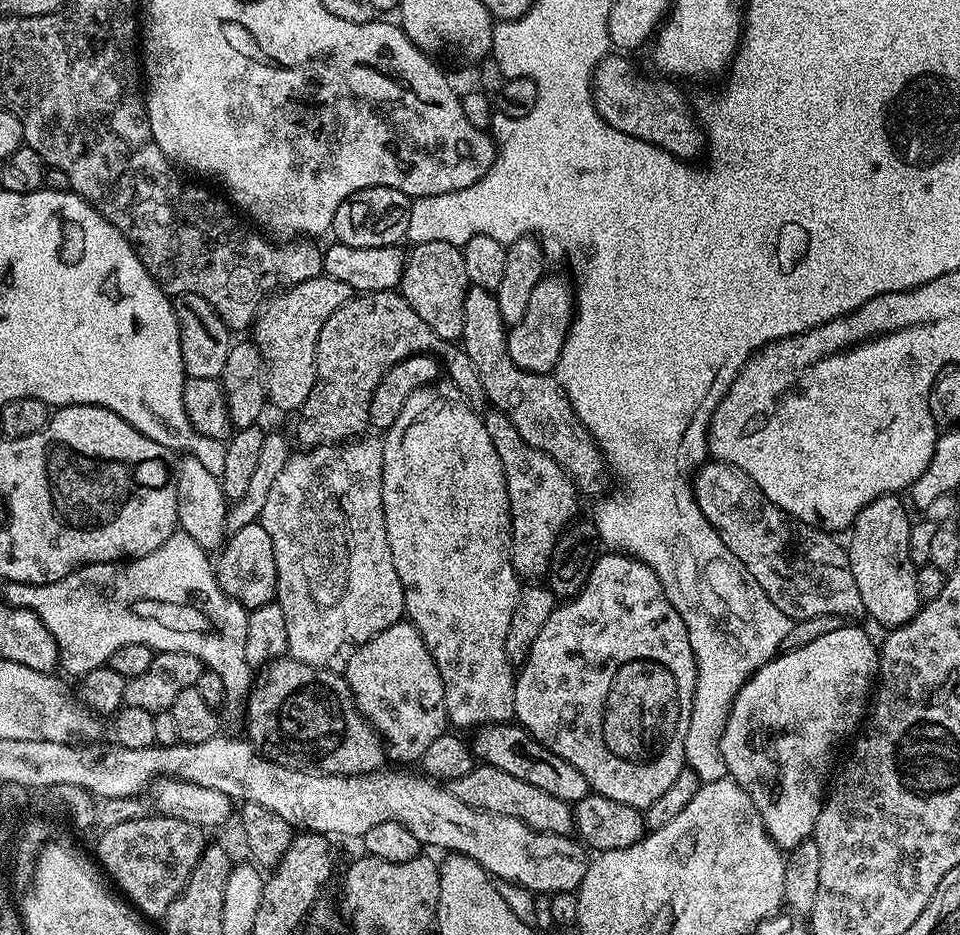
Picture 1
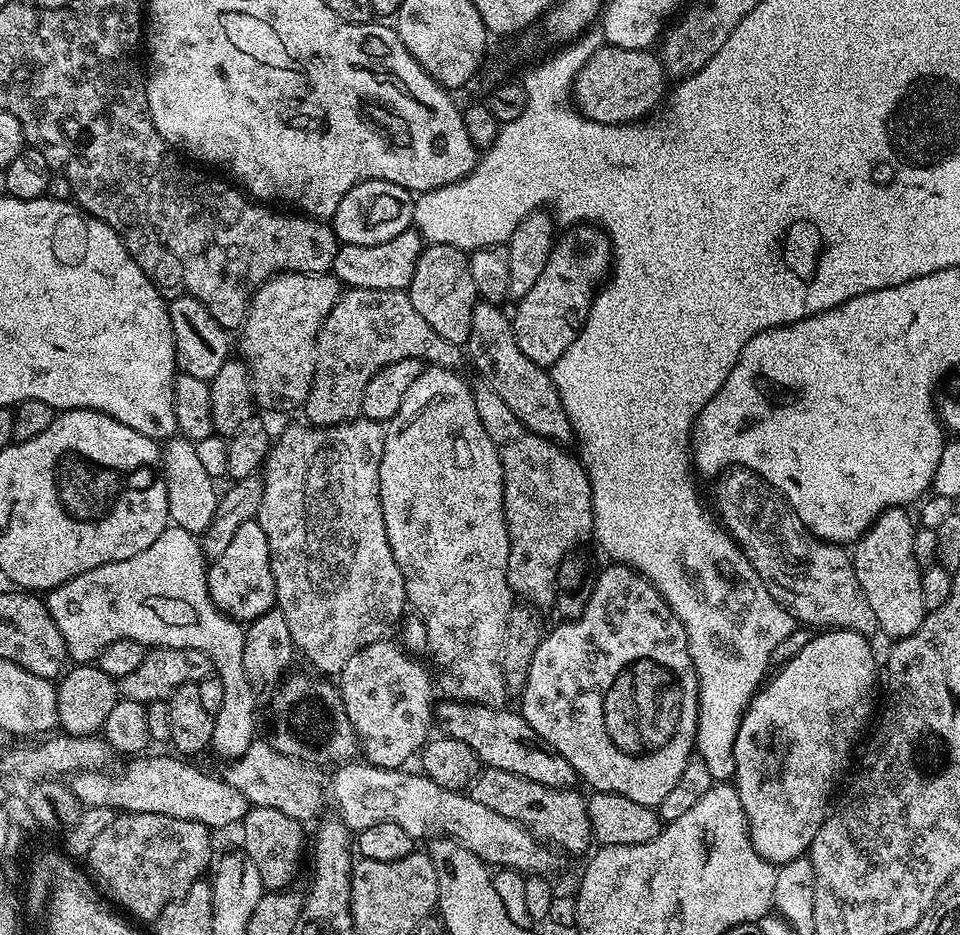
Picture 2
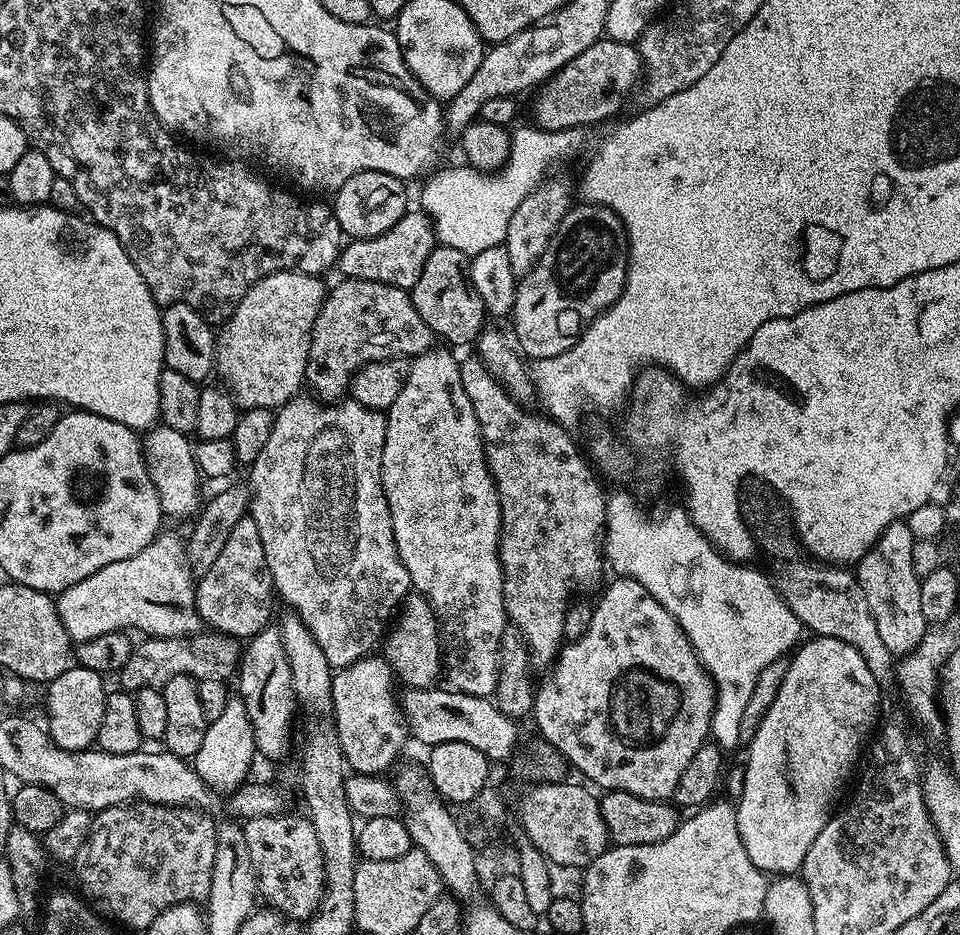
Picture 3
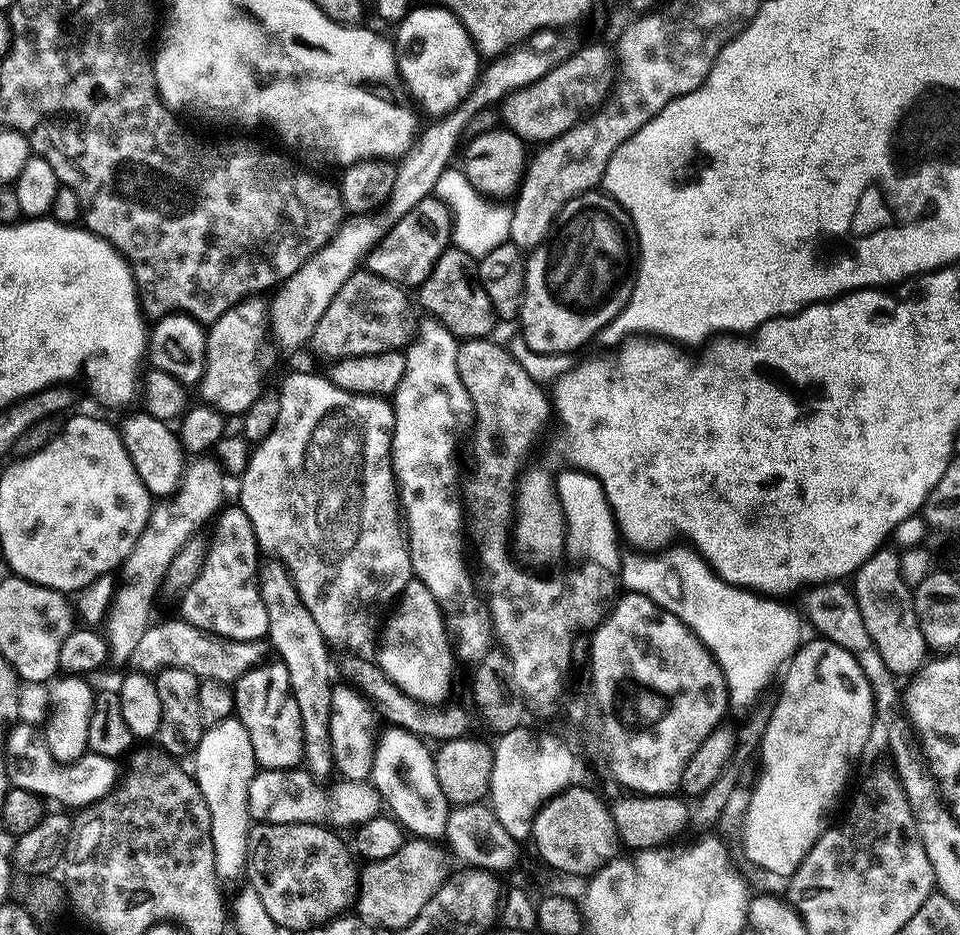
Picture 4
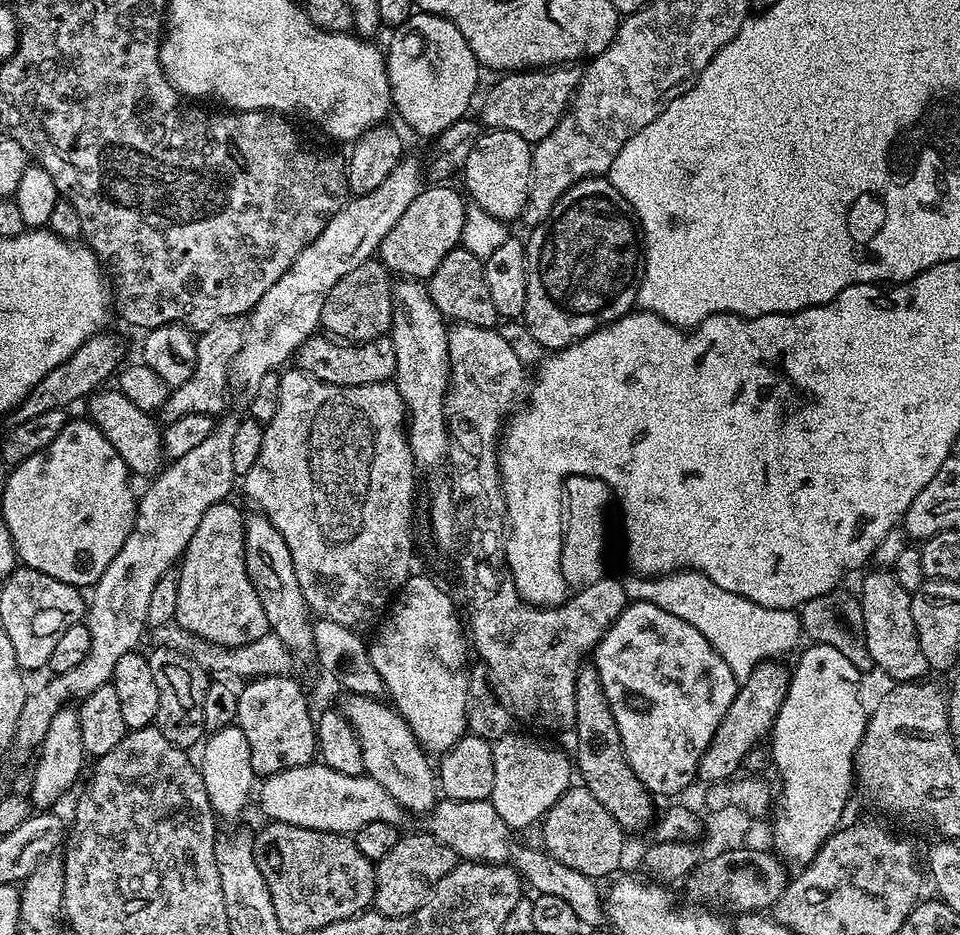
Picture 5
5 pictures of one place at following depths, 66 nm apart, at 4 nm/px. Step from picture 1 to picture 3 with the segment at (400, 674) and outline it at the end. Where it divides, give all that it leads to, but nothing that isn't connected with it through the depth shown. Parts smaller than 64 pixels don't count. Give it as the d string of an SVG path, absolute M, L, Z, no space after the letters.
M380 654L363 656L350 666L335 669L332 674L338 742L349 769L361 776L387 773L387 768L399 758L404 739L407 741L410 736L397 693L392 693L392 680L392 665Z

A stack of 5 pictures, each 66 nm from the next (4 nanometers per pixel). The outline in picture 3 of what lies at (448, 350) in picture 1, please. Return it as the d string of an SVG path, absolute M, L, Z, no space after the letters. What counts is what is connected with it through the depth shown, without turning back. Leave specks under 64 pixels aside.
M347 278L339 281L341 284L336 289L329 291L324 298L324 305L318 314L318 318L312 327L312 341L310 342L310 350L308 351L308 365L306 366L305 381L312 384L311 391L314 393L315 399L320 402L339 402L345 399L346 393L349 391L352 383L353 372L360 368L366 367L367 364L377 364L379 360L395 360L397 358L415 358L422 355L423 352L430 352L434 347L434 337L430 326L426 326L426 322L422 322L422 314L418 314L418 310L414 310L412 305L412 297L407 291L398 286L390 286L386 282L370 282L369 280L349 280Z

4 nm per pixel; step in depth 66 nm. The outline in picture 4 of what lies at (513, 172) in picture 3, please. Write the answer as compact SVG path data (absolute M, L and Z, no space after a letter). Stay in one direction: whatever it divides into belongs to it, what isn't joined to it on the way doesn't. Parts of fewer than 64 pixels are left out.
M450 166L438 178L438 186L434 193L436 199L442 201L452 215L452 244L463 248L473 258L485 256L489 248L509 243L511 207L504 202L489 198L474 187L459 167Z

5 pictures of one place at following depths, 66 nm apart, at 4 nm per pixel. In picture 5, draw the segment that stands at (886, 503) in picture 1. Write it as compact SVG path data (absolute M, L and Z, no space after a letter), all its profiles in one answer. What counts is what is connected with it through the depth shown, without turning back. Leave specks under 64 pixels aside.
M875 570L876 572L872 572L868 577L865 578L864 581L860 584L860 620L864 623L864 637L862 637L862 643L870 654L870 658L872 659L873 665L877 669L881 668L882 671L885 672L886 675L889 676L889 681L892 682L920 682L925 679L924 675L929 675L930 669L928 663L926 662L926 654L922 654L922 646L918 646L918 634L914 630L914 614L912 613L912 593L907 592L906 590L902 590L902 586L898 583L898 578L894 575L894 573L890 570Z

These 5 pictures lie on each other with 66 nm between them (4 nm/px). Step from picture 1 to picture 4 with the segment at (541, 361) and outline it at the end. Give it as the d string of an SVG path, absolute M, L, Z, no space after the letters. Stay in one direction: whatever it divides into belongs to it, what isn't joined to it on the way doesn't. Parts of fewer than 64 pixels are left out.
M593 190L570 198L570 202L566 202L559 214L556 215L556 221L552 223L552 229L548 231L548 237L539 246L531 249L526 256L524 266L524 293L522 294L520 315L518 317L520 336L524 339L525 349L528 352L537 352L540 356L558 356L561 354L575 353L575 348L582 347L587 340L593 339L595 341L599 337L601 330L624 309L626 302L630 302L630 294L634 290L634 282L636 281L637 259L638 249L636 247L634 222L630 218L630 214L626 214L626 210L613 196L608 195L603 190Z

